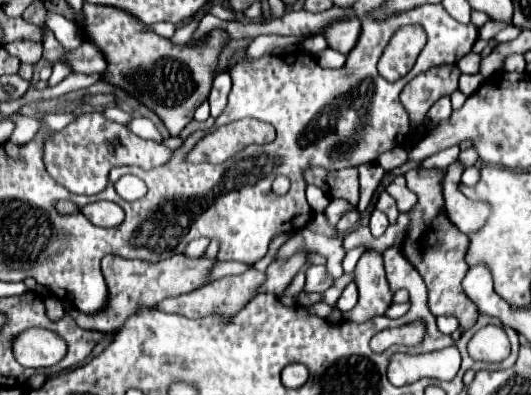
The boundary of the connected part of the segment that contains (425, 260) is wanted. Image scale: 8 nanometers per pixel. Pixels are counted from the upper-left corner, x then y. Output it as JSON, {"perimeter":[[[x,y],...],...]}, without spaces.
{"perimeter":[[[413,169],[405,173],[407,187],[417,195],[417,205],[409,211],[407,235],[401,243],[401,253],[419,271],[429,289],[429,309],[433,315],[453,315],[467,319],[467,329],[477,321],[477,307],[465,295],[461,281],[469,269],[465,263],[465,249],[469,249],[469,235],[461,233],[445,213],[445,201],[441,193],[441,169]]]}

